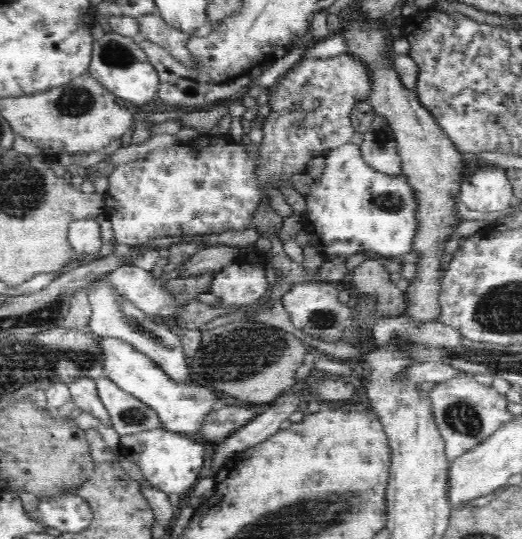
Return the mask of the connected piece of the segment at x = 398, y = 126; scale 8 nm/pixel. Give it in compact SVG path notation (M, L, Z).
M352 21L350 23L352 29L346 31L346 55L354 56L354 59L360 60L362 64L366 64L366 72L371 78L371 97L372 108L378 111L377 115L386 118L388 126L392 132L397 143L398 156L402 162L402 174L406 176L410 189L414 192L414 199L418 200L418 213L415 214L415 219L418 220L416 226L416 233L414 236L413 247L422 255L422 261L418 263L418 275L406 293L406 319L414 320L414 323L429 323L429 321L436 320L440 313L441 305L438 301L438 291L441 291L440 277L442 273L442 256L444 255L444 243L450 237L450 233L456 227L456 205L454 205L454 197L458 197L461 189L460 181L464 177L464 159L460 155L460 151L456 151L456 146L453 141L446 135L446 132L438 125L430 110L426 109L421 101L418 100L416 91L408 90L402 84L402 79L396 71L392 71L392 59L390 59L390 49L392 45L386 39L386 31L380 29L376 23L364 23L360 21Z

